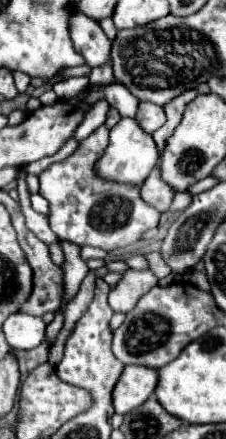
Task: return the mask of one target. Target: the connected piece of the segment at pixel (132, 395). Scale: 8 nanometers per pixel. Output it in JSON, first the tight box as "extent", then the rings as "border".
{"extent":[112,366,158,414],"border":[[[126,366],[112,390],[112,406],[116,414],[128,414],[138,408],[154,392],[158,382],[156,370],[144,366]]]}

